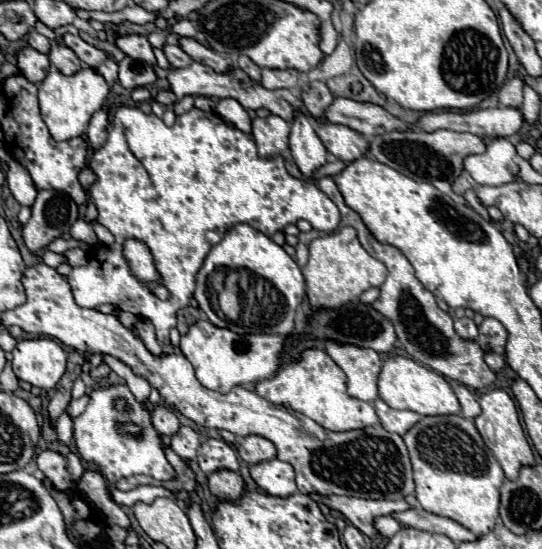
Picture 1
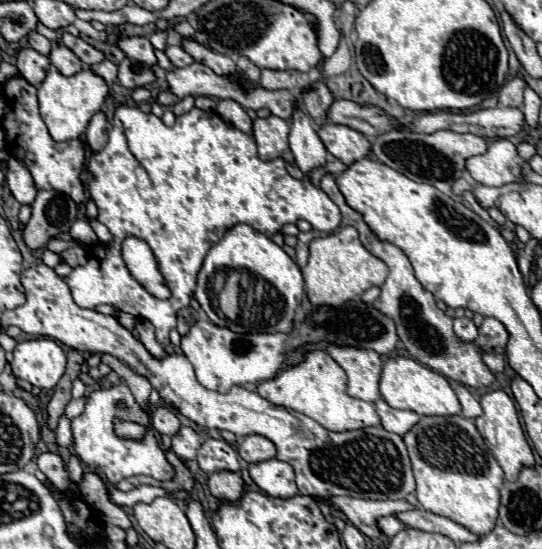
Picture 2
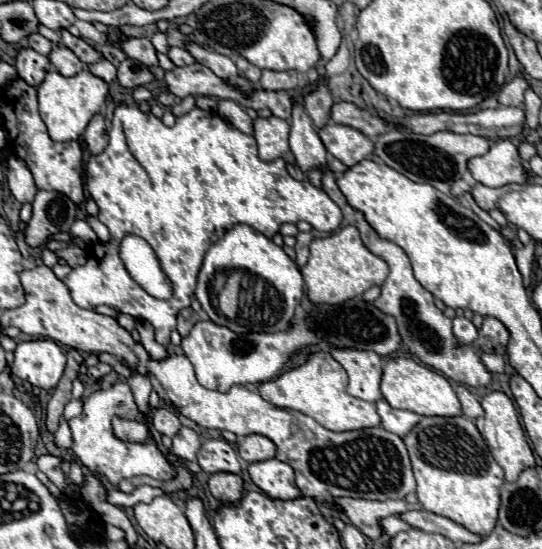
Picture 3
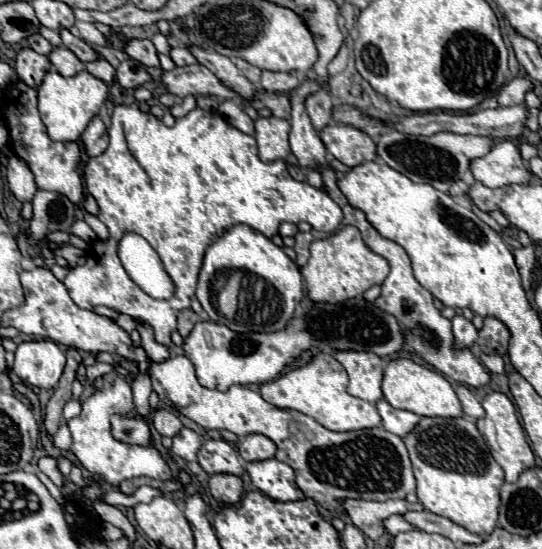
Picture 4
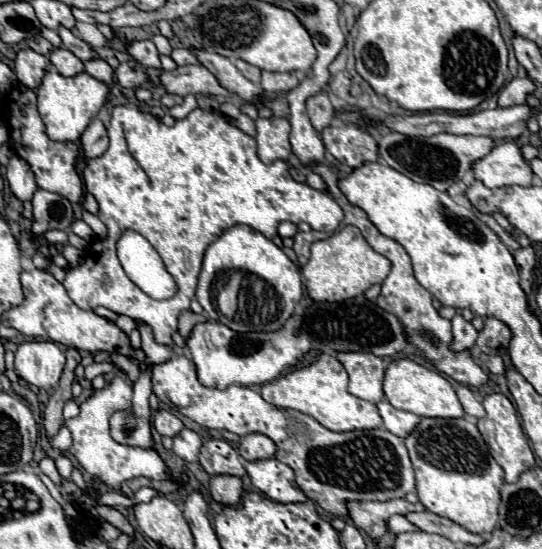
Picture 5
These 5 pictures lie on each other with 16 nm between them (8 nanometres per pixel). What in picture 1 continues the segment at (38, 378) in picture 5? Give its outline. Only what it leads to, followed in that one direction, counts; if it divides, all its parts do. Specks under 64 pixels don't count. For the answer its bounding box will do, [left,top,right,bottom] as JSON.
[12,336,66,388]

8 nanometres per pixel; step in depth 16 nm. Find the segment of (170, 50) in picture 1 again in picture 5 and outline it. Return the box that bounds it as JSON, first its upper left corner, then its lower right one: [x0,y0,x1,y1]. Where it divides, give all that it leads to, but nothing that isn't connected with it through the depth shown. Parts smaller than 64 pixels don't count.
[170,48,198,66]

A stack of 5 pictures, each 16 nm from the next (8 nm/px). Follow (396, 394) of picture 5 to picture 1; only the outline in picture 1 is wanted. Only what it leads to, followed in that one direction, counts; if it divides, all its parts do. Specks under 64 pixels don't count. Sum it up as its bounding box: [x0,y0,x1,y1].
[378,356,460,416]

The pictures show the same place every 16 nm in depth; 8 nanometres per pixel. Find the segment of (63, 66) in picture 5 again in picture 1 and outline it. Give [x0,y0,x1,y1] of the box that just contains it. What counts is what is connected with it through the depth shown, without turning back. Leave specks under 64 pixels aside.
[48,42,84,74]

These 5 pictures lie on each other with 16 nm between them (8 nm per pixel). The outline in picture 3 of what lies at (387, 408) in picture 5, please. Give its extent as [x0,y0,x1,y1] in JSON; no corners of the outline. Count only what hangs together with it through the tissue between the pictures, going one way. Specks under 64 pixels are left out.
[376,400,420,436]

